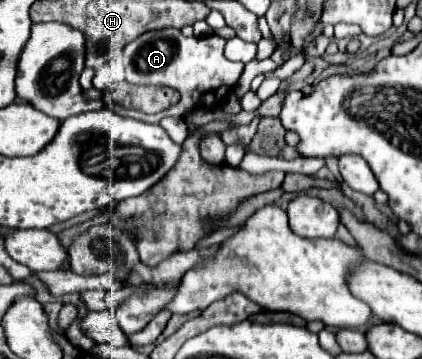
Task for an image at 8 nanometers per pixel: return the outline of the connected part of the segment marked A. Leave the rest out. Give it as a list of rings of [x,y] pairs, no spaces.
[[[178,28],[154,30],[140,34],[124,48],[126,80],[134,84],[162,84],[180,92],[180,102],[162,112],[164,116],[182,116],[196,106],[218,106],[228,90],[238,82],[244,64],[232,62],[224,56],[226,40],[222,36],[184,36]]]

